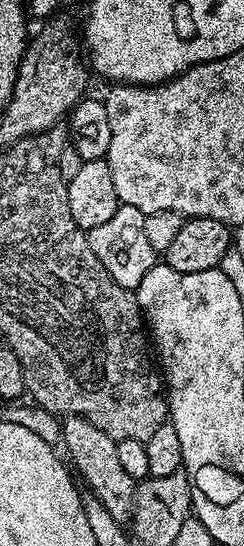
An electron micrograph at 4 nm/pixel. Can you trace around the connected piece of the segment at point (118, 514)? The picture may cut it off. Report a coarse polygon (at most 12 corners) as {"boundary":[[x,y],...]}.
{"boundary":[[63,416],[73,472],[119,523],[136,483],[118,442],[83,417]]}

